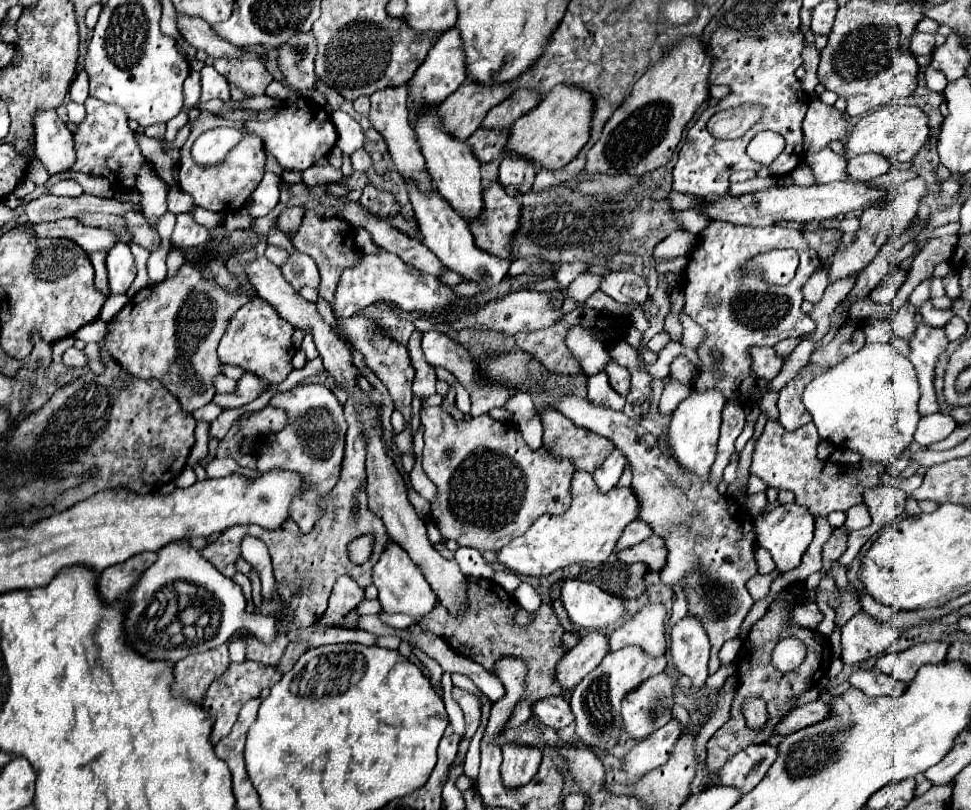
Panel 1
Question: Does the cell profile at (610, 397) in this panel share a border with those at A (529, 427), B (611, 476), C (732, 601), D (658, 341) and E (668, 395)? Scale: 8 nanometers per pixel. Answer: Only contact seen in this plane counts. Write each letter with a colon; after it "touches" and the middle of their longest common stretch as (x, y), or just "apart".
A: apart
B: apart
C: touches (603, 406)
D: apart
E: apart

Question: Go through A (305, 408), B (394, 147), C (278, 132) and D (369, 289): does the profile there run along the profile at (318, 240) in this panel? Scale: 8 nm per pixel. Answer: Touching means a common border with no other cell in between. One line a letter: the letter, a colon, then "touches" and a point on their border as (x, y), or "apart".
A: apart
B: apart
C: apart
D: touches (339, 276)

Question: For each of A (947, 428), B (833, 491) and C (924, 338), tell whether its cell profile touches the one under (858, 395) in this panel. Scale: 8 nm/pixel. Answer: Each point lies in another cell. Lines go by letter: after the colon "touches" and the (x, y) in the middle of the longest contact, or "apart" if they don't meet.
A: touches (916, 427)
B: touches (876, 462)
C: touches (918, 384)

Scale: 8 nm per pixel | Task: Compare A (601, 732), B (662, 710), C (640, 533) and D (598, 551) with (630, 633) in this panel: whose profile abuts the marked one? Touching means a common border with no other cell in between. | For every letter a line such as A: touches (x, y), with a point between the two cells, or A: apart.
A: touches (640, 648)
B: apart
C: apart
D: apart

